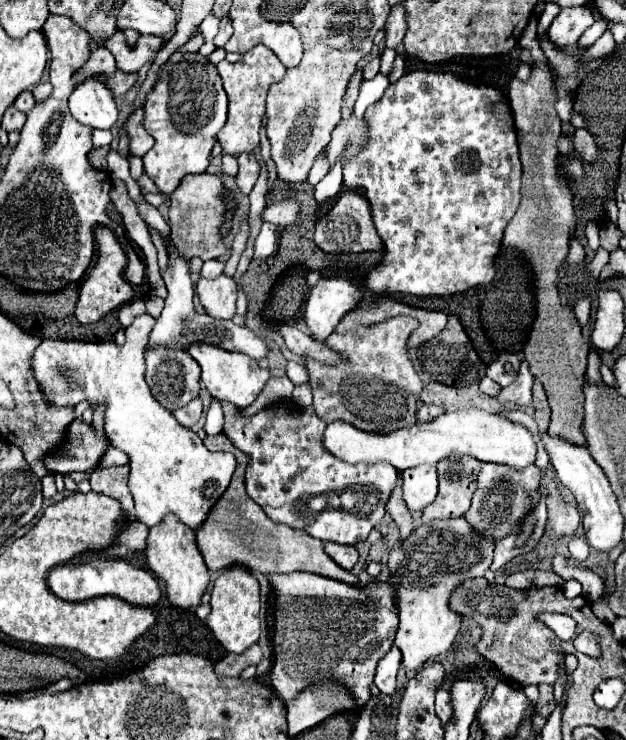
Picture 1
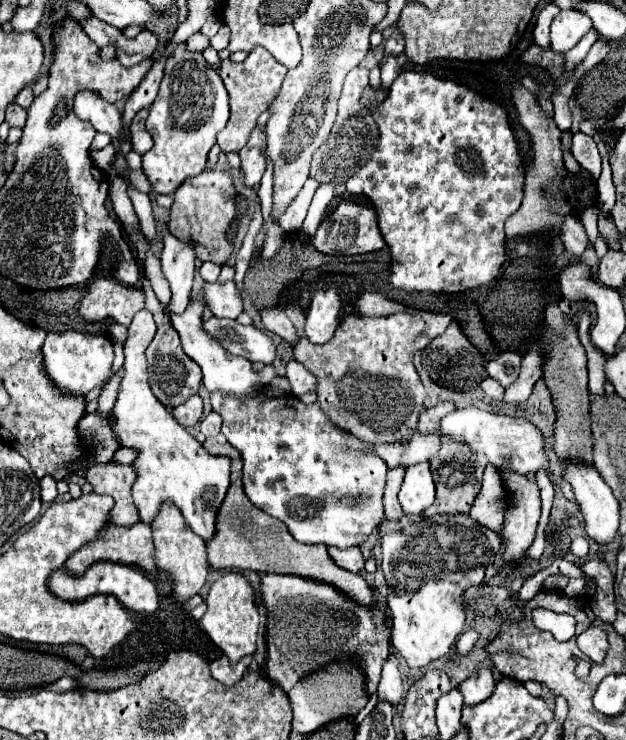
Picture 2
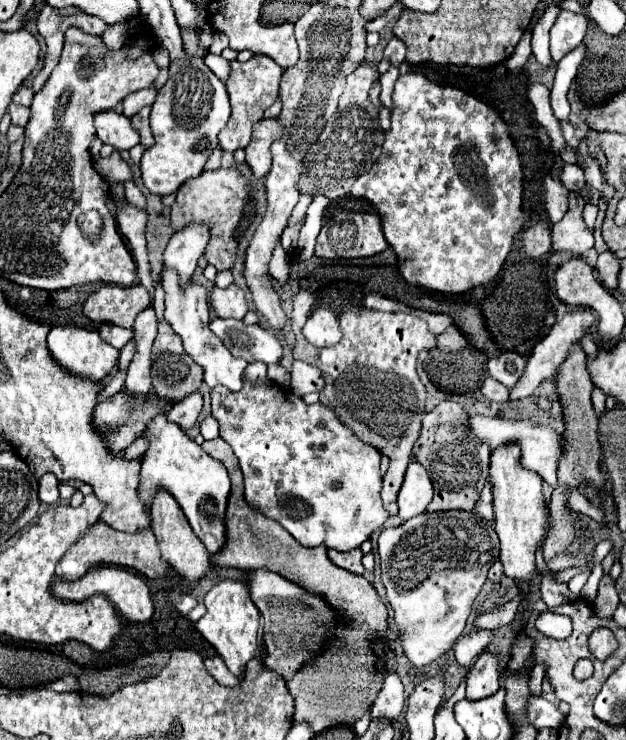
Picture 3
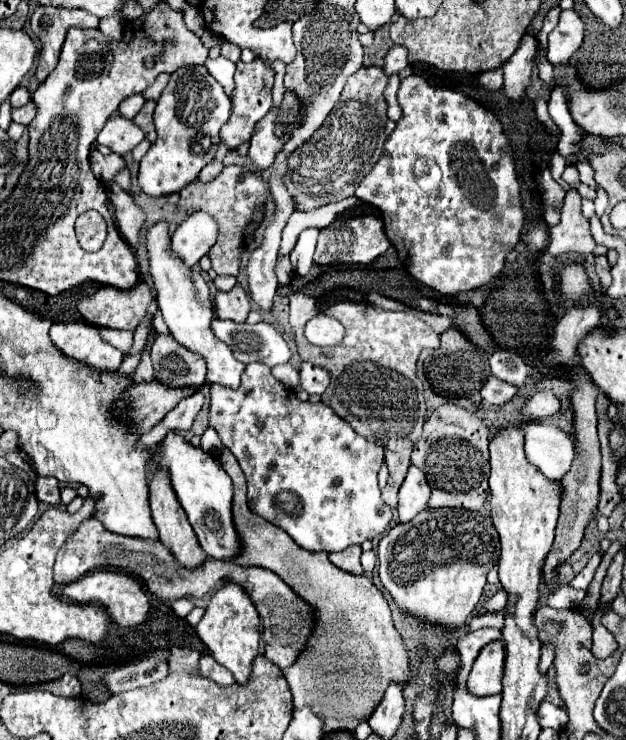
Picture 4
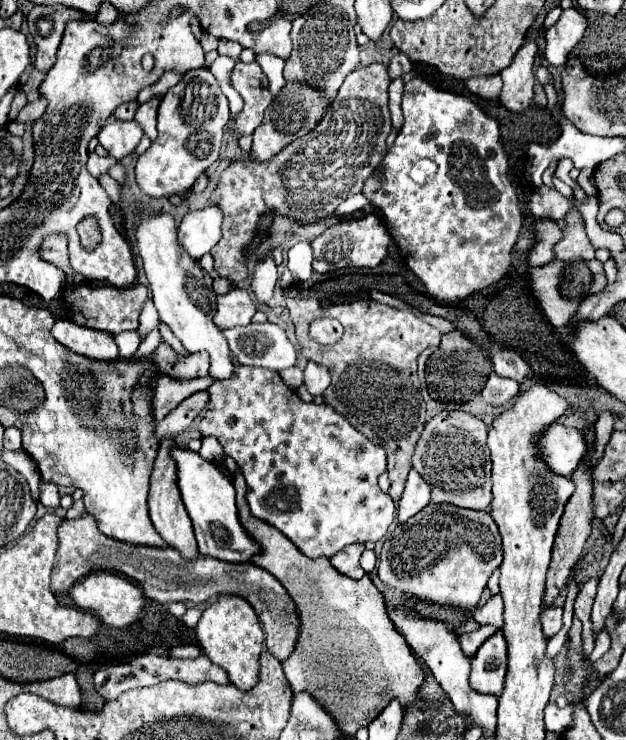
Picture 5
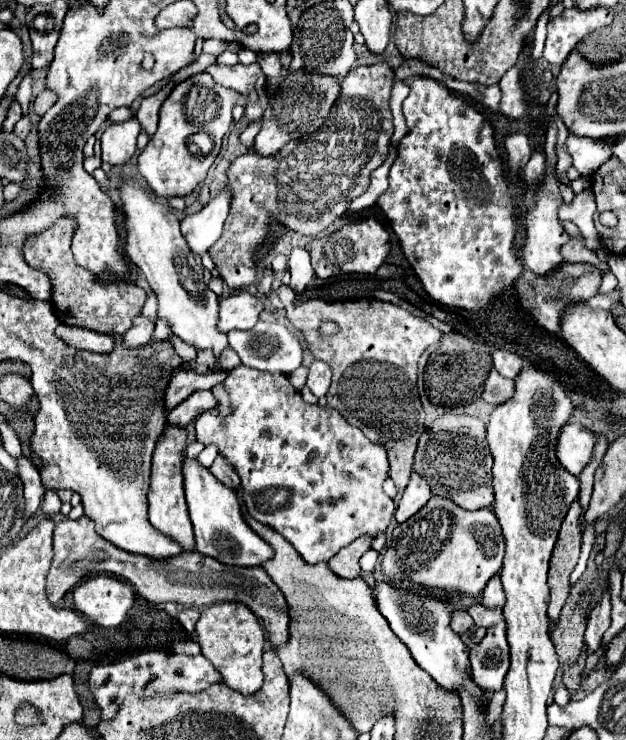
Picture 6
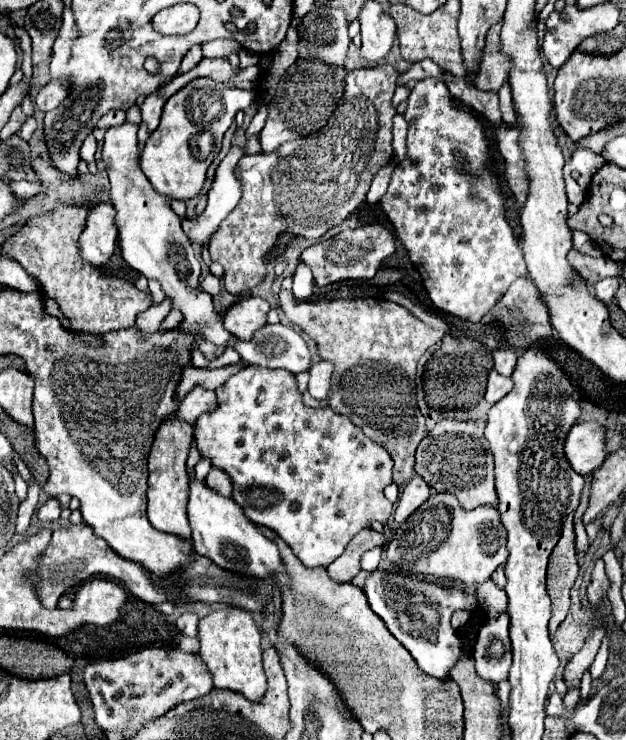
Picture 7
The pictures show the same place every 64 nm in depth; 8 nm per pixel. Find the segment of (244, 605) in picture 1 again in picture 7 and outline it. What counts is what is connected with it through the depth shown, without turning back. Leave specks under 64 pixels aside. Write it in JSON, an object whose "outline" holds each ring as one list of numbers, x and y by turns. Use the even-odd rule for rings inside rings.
{"outline":[[240,608,214,610,198,624,200,658,204,660,216,690,232,690,248,698,250,702,260,702,266,692,266,676,262,668,262,648,260,648,260,628,256,626,252,614]]}

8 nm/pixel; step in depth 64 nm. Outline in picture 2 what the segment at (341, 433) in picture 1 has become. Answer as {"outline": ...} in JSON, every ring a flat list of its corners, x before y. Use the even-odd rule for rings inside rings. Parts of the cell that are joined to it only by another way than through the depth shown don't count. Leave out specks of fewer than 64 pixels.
{"outline":[[466,408,466,410,456,410,456,412,448,414,440,422,440,426,446,436,452,436,456,442,470,446,470,450,474,450,474,452,486,454,490,464,494,464,494,466,508,464,516,472,528,474,528,476,534,476,536,472,544,470,548,474,550,482,560,488,560,480,552,478,550,458,546,452,548,440,544,438,542,430,538,426,534,426,532,422,528,422,524,418,510,418,510,416,494,414,494,412,484,412,478,408],[414,432,414,436,404,444,382,444,382,446,374,446,368,442,362,444,366,448,372,448,372,452,376,452,388,464,388,468,428,462,440,448,440,440,436,434,420,434,420,432]]}

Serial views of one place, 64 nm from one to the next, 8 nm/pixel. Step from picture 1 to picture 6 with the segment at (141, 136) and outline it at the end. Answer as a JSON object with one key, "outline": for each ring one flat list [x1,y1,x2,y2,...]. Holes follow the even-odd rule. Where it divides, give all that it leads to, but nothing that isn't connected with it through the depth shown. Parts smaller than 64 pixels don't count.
{"outline":[[164,86,162,90,158,90,156,94,148,96,142,100,140,104,140,110,136,114,140,126,148,132,148,136,152,136,156,132,156,126,158,126,158,112,160,112,160,106,162,102,168,98,168,94,172,92,174,86]]}

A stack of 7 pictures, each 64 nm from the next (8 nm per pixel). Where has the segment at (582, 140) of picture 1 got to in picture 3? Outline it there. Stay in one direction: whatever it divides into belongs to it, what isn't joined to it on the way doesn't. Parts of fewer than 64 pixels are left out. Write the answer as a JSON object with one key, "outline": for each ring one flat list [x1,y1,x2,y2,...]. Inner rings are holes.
{"outline":[[586,142,580,144,580,154,578,158,582,158,586,162,586,184,594,186,600,194,602,194,602,176,600,176,600,170,598,170,598,164,588,156,586,152]]}

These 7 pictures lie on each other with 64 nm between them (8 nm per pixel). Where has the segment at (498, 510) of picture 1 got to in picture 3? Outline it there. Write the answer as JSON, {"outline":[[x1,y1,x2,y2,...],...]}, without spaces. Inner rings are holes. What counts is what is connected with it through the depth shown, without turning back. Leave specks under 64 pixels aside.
{"outline":[[486,484,484,494,480,498,480,502,476,504,476,512,480,512,480,516,484,516,484,520,492,522,492,488,490,484]]}

